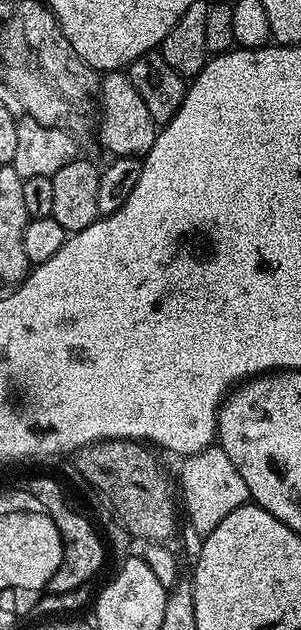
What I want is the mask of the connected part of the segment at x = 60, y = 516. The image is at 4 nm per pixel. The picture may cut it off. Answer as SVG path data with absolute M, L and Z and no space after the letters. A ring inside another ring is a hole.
M32 478L26 485L27 493L32 494L38 500L41 510L46 510L48 515L54 520L58 532L62 536L64 545L64 555L62 564L54 576L50 576L46 587L47 593L61 594L70 592L79 586L89 585L93 580L92 577L99 572L104 566L104 550L106 554L106 542L102 537L101 531L92 527L92 522L84 514L79 514L76 510L71 510L64 503L64 498L60 495L60 486L52 478ZM101 536L101 539L100 539Z

